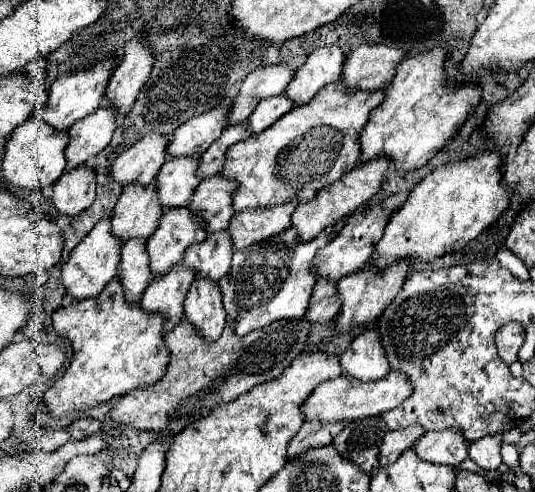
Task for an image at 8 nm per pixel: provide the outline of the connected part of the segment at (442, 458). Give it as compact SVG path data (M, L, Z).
M439 431L439 433L423 433L411 447L415 455L423 461L437 465L459 465L467 453L469 443L459 437L459 433Z

